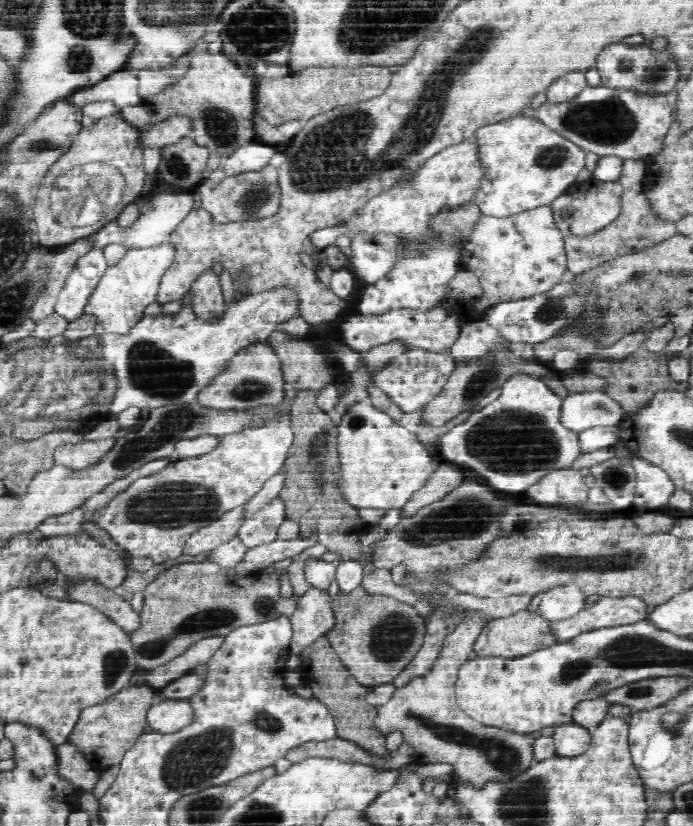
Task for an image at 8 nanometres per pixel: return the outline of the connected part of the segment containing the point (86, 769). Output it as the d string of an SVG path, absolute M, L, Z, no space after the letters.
M66 740L57 746L61 775L69 778L75 786L91 792L96 784L99 770L94 768L77 744Z

